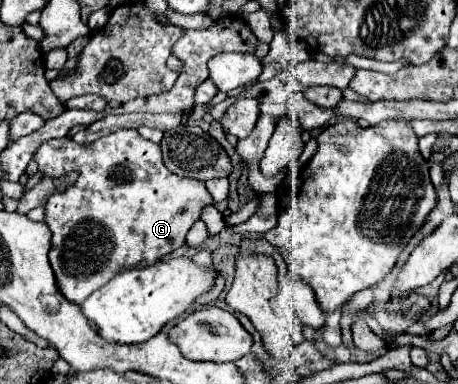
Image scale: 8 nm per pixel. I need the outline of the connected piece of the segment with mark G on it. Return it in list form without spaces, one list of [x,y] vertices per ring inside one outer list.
[[[124,128],[86,146],[78,146],[70,138],[50,140],[38,148],[34,160],[38,162],[38,170],[46,176],[62,176],[70,170],[80,172],[72,186],[60,194],[52,194],[52,198],[48,198],[44,204],[44,222],[52,232],[52,248],[48,252],[48,260],[54,270],[58,290],[72,304],[86,300],[90,292],[112,280],[118,270],[156,264],[166,254],[180,248],[192,224],[200,220],[202,208],[214,204],[204,182],[172,174],[162,162],[160,146],[142,138],[136,130]]]

